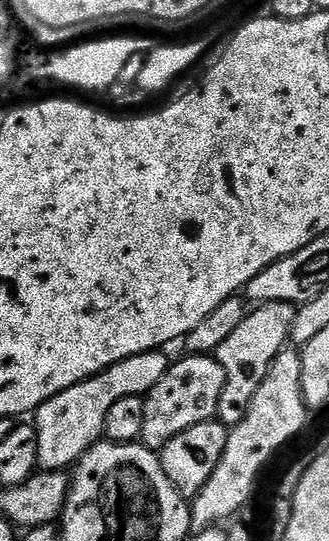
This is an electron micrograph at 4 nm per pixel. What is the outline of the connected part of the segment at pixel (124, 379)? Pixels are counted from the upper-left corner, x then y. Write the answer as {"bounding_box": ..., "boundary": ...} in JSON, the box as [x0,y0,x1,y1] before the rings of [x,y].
{"bounding_box":[35,350,171,470],"boundary":[[[161,350],[135,354],[40,404],[35,413],[40,467],[45,470],[65,470],[68,464],[69,467],[76,465],[104,437],[107,410],[111,410],[111,406],[115,406],[115,402],[124,396],[144,397],[157,385],[159,378],[167,374],[171,360],[165,354]]]}

